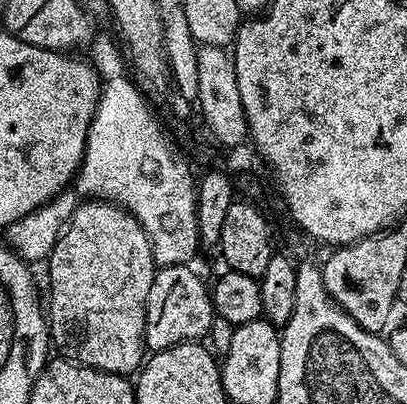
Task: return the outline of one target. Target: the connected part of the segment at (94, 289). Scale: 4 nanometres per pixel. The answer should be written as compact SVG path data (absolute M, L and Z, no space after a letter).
M82 200L78 209L74 208L71 213L71 220L65 226L64 231L59 235L51 255L47 259L49 265L49 301L47 297L47 320L49 322L49 340L52 348L60 356L67 357L78 365L86 365L92 369L98 369L104 373L119 373L122 375L133 375L140 370L147 357L145 347L145 312L147 311L147 295L151 295L151 283L155 272L152 247L153 242L144 227L128 212L128 210L114 205L110 201L103 200Z

